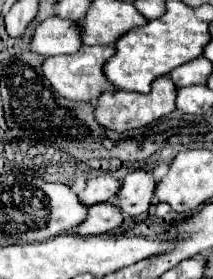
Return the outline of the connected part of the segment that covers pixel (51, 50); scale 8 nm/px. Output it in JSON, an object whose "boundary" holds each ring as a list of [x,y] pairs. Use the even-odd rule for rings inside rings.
{"boundary":[[[47,18],[35,28],[35,36],[31,42],[31,50],[41,56],[55,54],[75,54],[81,48],[81,28],[73,20],[65,18]]]}

